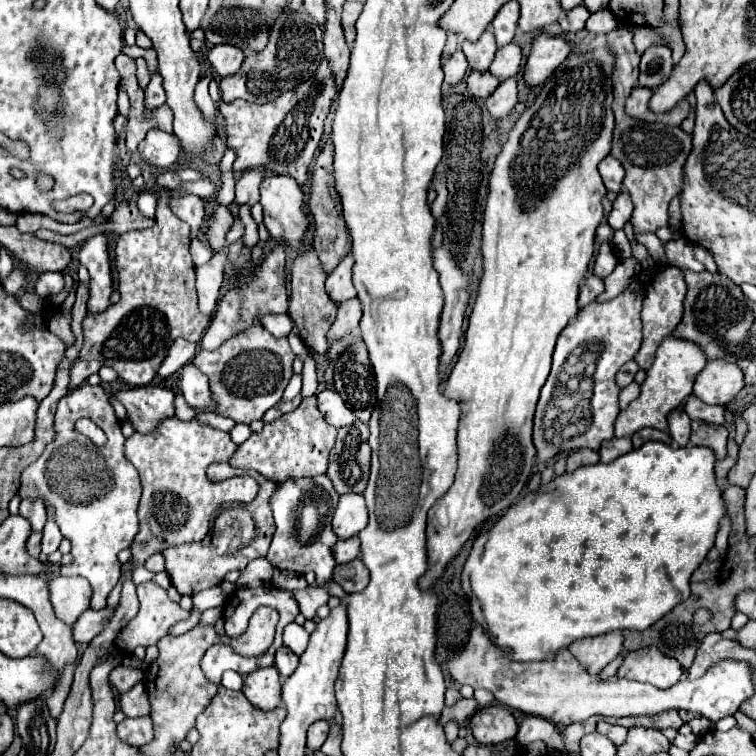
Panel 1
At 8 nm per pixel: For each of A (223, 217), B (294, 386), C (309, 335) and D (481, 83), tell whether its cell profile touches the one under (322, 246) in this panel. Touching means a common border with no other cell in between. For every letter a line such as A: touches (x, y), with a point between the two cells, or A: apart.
A: apart
B: apart
C: touches (320, 262)
D: apart

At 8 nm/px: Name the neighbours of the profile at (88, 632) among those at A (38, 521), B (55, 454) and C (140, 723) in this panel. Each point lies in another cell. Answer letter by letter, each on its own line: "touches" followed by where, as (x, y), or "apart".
A: apart
B: touches (97, 609)
C: apart

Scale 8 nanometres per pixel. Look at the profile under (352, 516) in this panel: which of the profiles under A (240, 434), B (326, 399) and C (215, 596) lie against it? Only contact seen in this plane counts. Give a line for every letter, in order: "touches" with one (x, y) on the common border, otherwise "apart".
A: apart
B: apart
C: apart

